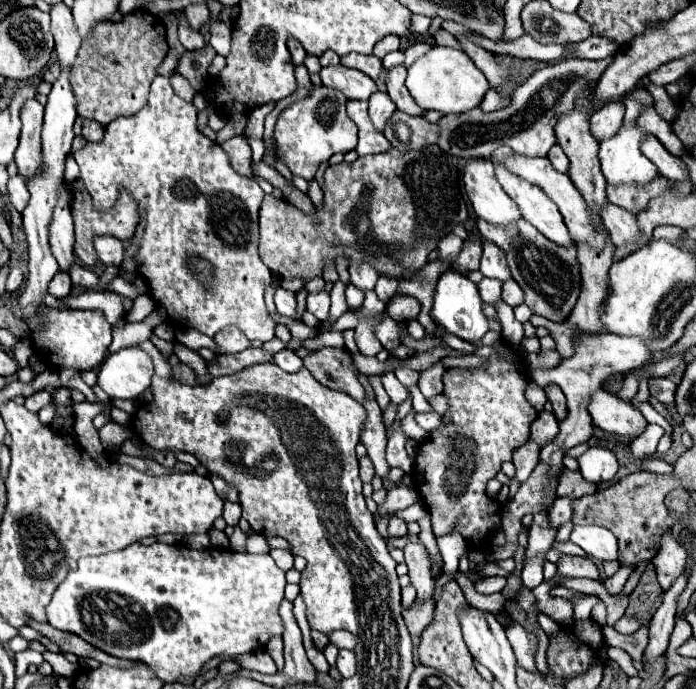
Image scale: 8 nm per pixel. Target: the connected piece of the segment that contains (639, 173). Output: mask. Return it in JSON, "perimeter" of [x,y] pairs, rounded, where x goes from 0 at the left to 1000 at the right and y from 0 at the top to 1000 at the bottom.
{"perimeter":[[[911,176],[905,184],[894,184],[882,199],[862,208],[862,237],[874,266],[931,266],[945,254],[945,245],[920,219],[931,196]]]}

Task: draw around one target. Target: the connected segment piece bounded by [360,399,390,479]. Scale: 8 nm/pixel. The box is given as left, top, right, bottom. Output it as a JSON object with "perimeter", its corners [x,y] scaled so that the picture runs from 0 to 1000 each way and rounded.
{"perimeter":[[[529,579],[529,588],[523,588],[529,597],[529,611],[523,617],[523,628],[517,631],[517,640],[526,646],[529,652],[529,663],[534,666],[540,687],[555,695],[557,689],[557,672],[552,666],[552,652],[555,652],[555,620],[549,614],[549,597],[540,585],[540,579]]]}

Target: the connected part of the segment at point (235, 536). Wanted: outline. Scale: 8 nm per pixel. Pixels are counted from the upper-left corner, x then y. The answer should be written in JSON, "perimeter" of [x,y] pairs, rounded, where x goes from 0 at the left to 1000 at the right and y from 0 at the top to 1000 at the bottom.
{"perimeter":[[[339,762],[336,765],[336,772],[335,775],[329,779],[329,785],[330,785],[330,797],[335,800],[342,800],[345,803],[352,801],[352,787],[355,782],[355,775],[351,774],[343,762]]]}

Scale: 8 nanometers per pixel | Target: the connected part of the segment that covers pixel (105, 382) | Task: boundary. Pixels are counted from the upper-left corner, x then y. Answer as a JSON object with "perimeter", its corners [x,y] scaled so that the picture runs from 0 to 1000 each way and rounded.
{"perimeter":[[[195,504],[158,512],[141,538],[141,559],[158,579],[195,582],[213,562],[218,547],[216,518]]]}

